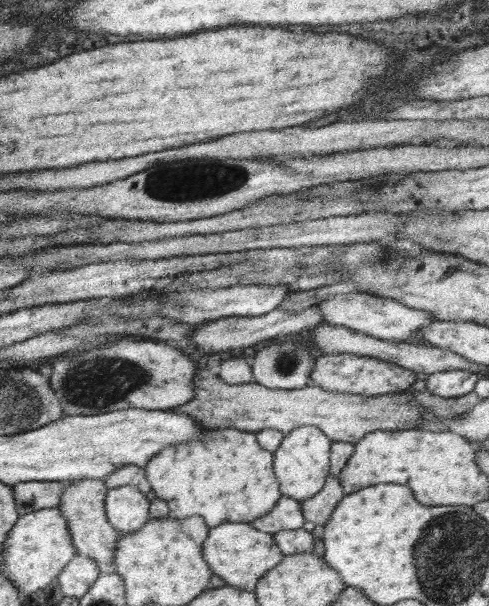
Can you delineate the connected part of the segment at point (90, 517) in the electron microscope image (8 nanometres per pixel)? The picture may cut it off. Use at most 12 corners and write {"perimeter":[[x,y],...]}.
{"perimeter":[[71,480],[58,508],[77,554],[114,563],[104,480]]}

